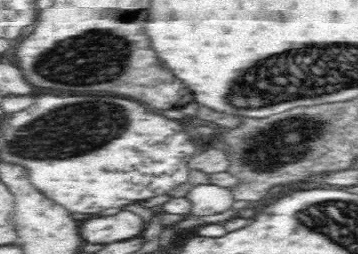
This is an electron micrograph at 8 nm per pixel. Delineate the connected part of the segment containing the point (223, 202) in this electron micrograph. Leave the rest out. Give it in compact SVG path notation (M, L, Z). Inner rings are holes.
M212 184L199 185L186 196L192 205L190 215L199 217L225 213L236 200L233 190Z

